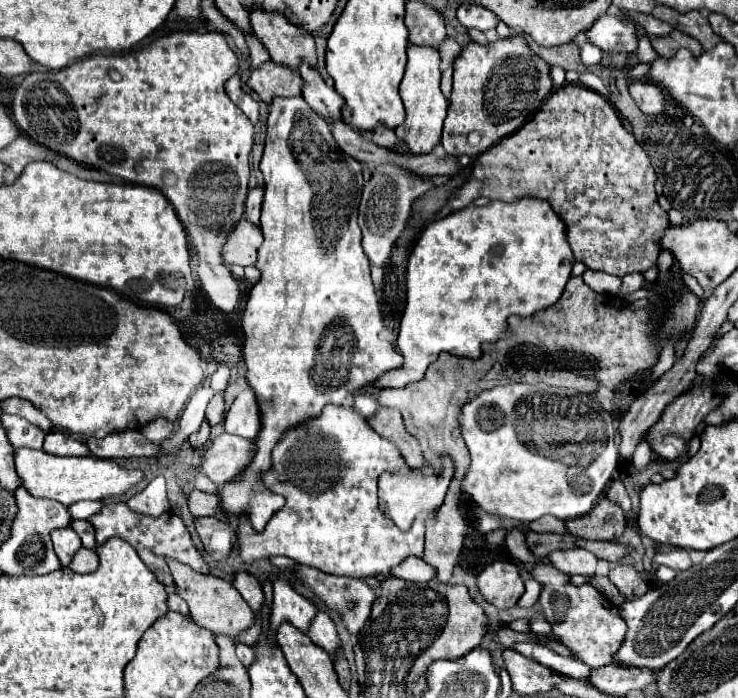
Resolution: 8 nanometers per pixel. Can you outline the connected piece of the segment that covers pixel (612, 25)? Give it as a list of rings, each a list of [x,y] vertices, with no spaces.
[[[603,14],[585,38],[599,46],[603,52],[635,52],[637,50],[637,26],[625,20],[623,14]]]

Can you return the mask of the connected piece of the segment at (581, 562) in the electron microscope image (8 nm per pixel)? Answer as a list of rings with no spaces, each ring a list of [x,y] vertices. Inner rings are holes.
[[[583,548],[551,552],[549,562],[567,576],[573,576],[573,574],[593,576],[595,566],[597,566],[597,558],[593,554],[589,554],[589,550],[583,550]]]

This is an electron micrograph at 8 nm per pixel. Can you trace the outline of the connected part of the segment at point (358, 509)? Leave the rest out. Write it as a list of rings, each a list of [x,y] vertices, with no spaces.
[[[325,406],[317,420],[295,428],[273,450],[273,468],[265,472],[263,480],[273,492],[285,496],[285,506],[277,510],[265,526],[265,532],[255,534],[245,520],[239,520],[239,548],[245,562],[255,562],[271,556],[287,556],[299,564],[313,566],[321,572],[335,576],[377,576],[389,574],[393,566],[401,564],[407,556],[423,556],[423,520],[413,524],[409,532],[401,532],[391,520],[385,520],[377,500],[379,474],[387,470],[405,470],[405,462],[395,444],[381,438],[365,418],[349,406]]]

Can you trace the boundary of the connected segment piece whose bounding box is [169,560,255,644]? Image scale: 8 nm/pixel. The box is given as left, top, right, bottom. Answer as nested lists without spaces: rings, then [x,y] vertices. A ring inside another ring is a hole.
[[[169,560],[169,568],[171,568],[171,576],[177,584],[175,592],[189,604],[189,612],[201,628],[205,628],[217,636],[225,634],[237,644],[237,636],[255,624],[255,612],[249,608],[249,604],[243,600],[243,596],[227,580],[223,580],[215,574],[199,574],[193,568],[189,568],[181,562],[175,562],[175,560]]]

